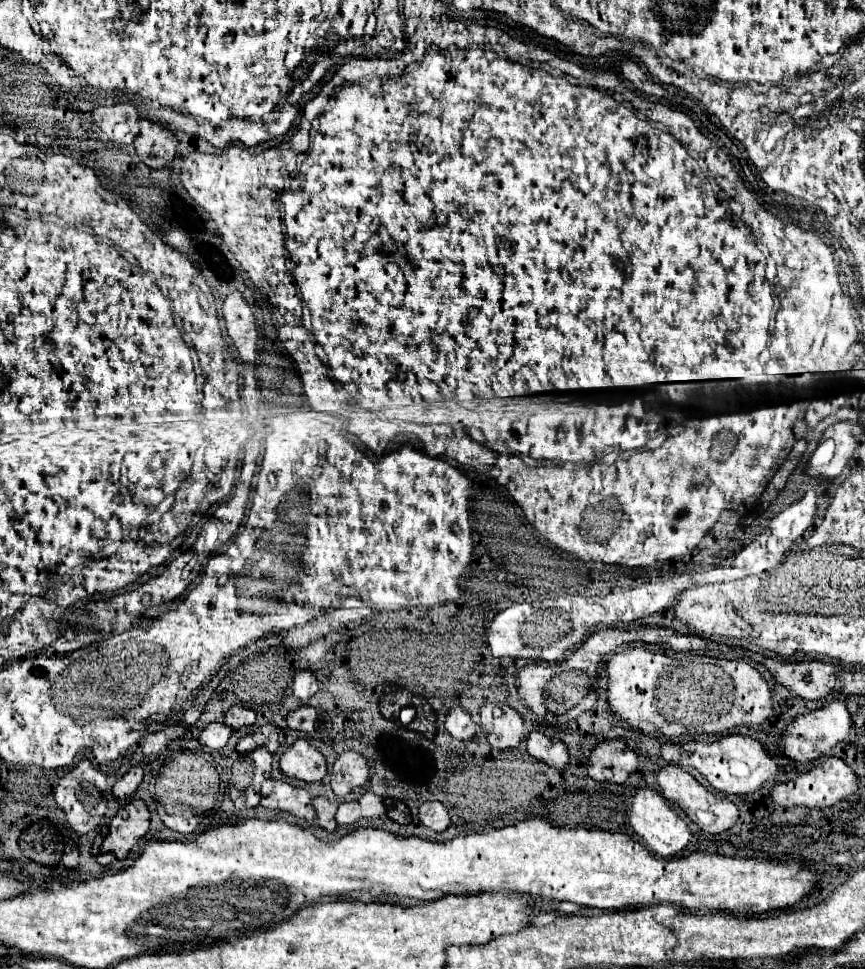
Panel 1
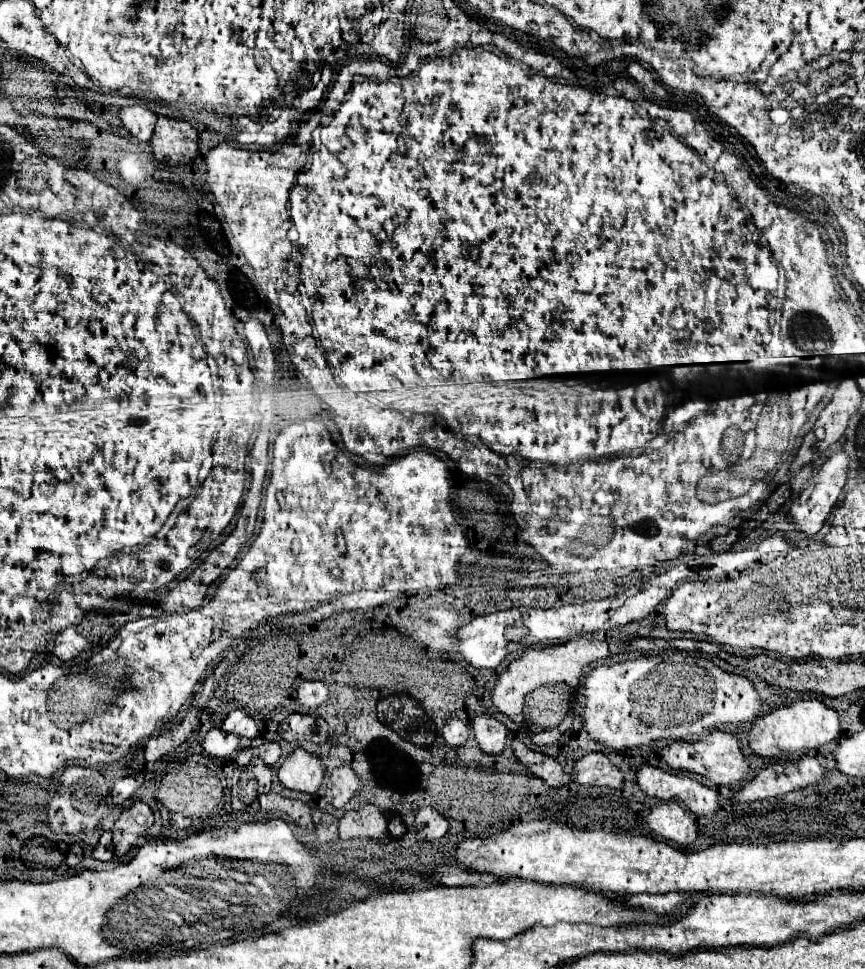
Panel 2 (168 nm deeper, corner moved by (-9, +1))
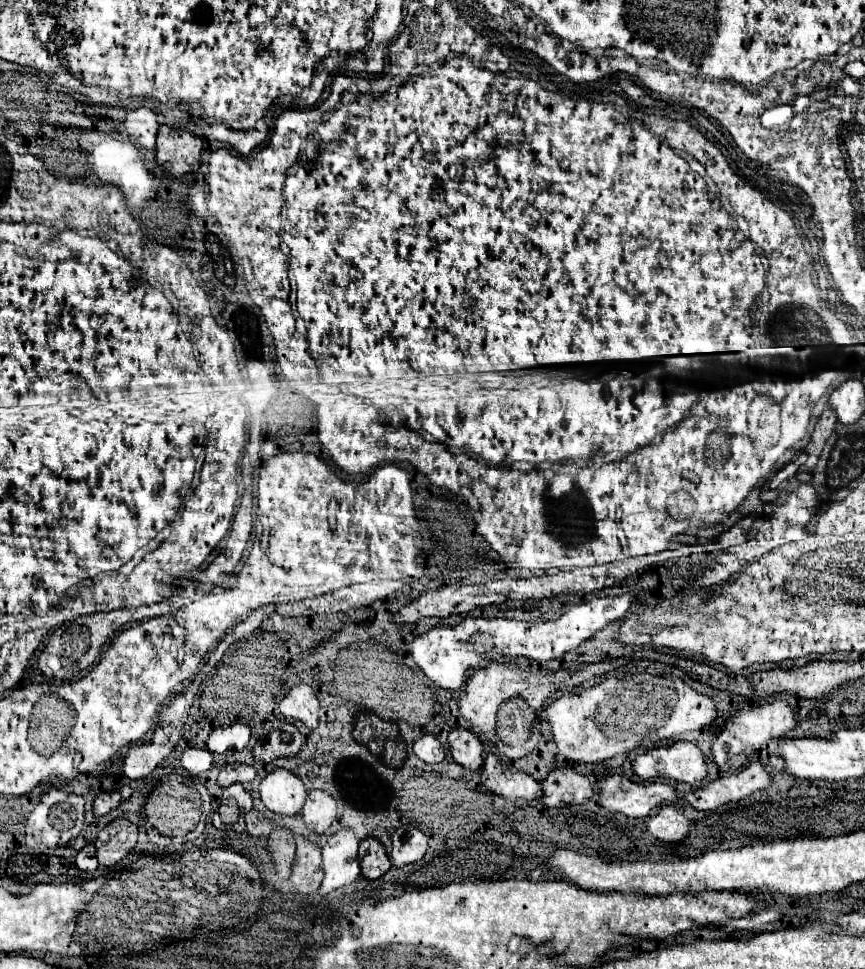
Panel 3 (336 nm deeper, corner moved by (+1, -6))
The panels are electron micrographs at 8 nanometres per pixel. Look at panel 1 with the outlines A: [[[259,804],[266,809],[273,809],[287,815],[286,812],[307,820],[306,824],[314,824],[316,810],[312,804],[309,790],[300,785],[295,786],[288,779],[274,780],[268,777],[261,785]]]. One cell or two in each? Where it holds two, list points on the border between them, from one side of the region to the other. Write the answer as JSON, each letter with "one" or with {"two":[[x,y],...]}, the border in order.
{"A":"one"}

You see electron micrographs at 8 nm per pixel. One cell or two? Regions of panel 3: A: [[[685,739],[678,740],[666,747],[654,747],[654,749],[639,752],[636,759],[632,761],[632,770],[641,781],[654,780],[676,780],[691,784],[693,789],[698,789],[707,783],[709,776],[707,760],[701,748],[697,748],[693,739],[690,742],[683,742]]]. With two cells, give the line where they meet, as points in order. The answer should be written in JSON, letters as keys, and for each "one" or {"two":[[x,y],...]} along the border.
{"A":"one"}

